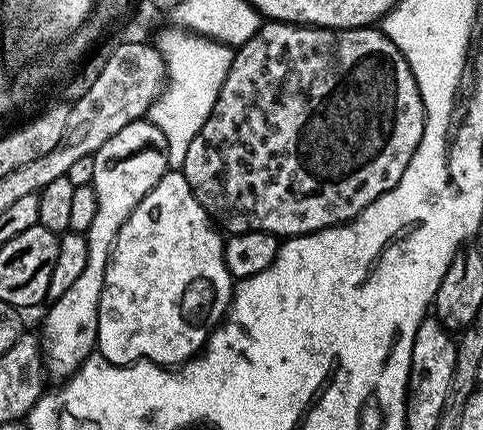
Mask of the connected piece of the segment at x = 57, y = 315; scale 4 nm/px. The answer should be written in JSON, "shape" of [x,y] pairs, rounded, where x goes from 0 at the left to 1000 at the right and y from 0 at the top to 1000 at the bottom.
{"shape":[[[286,281],[271,291],[255,291],[238,319],[213,328],[213,337],[188,363],[193,372],[193,423],[188,433],[197,440],[197,507],[188,512],[184,535],[174,540],[180,560],[180,609],[170,640],[149,660],[130,691],[108,698],[99,709],[101,726],[93,733],[93,779],[89,777],[89,842],[95,865],[110,872],[118,886],[133,886],[151,872],[186,826],[195,823],[201,802],[201,758],[205,756],[205,700],[213,691],[217,647],[226,623],[228,600],[242,572],[246,533],[255,533],[255,514],[271,505],[280,477],[329,430],[329,421],[352,395],[350,349],[346,347],[346,319],[337,319],[337,300],[329,300],[319,286]]]}

